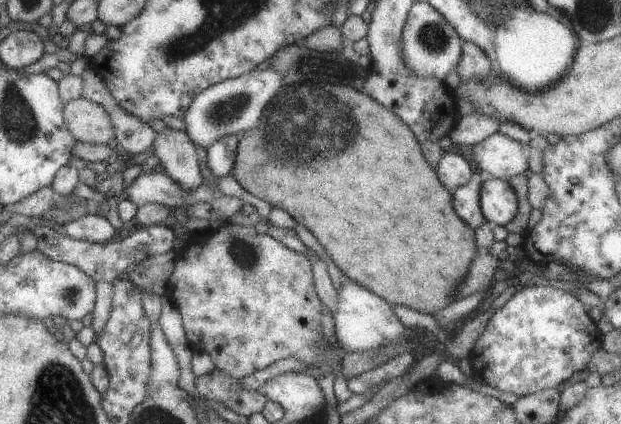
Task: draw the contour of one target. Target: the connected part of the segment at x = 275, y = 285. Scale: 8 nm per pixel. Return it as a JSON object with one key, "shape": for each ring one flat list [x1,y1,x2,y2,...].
{"shape":[[224,222,213,230,208,230,201,235,193,236,192,239,181,249,181,253,177,254,174,259,173,271,168,278,169,299,171,299,175,309,177,309,182,327,185,333,187,343,193,345,195,349,202,349,206,352,215,369,219,369,221,373,242,379,253,375,253,373,262,372,267,367,270,367,277,359,283,357,297,357,303,363,311,363,315,359,315,345,319,343,319,335,322,334,321,317,320,317,320,302,315,294,313,281,311,279,310,263,304,253,297,253,284,247,279,242,275,241,267,234,257,233,254,227,245,227,243,225]]}

